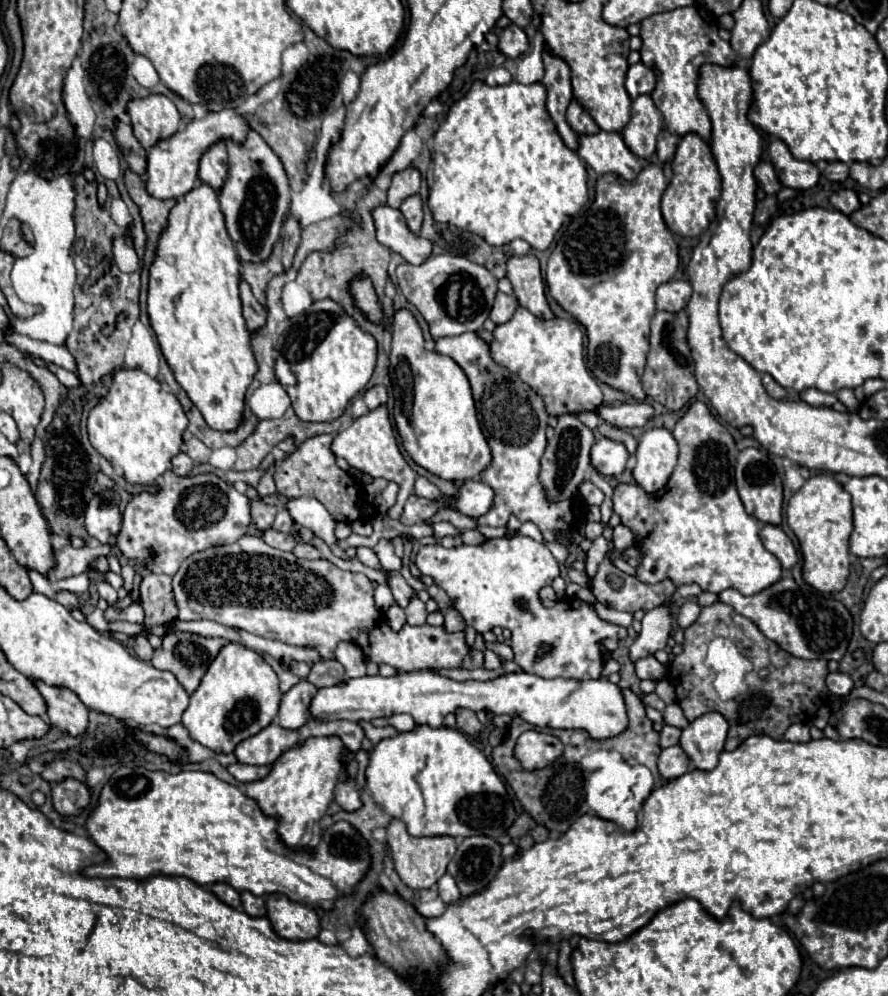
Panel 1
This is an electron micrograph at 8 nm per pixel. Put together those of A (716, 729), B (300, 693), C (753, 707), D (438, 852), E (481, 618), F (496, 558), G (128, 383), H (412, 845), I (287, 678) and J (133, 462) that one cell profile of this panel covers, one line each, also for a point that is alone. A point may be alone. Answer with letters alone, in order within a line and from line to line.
A
B
C
D H
E F
G J
I

